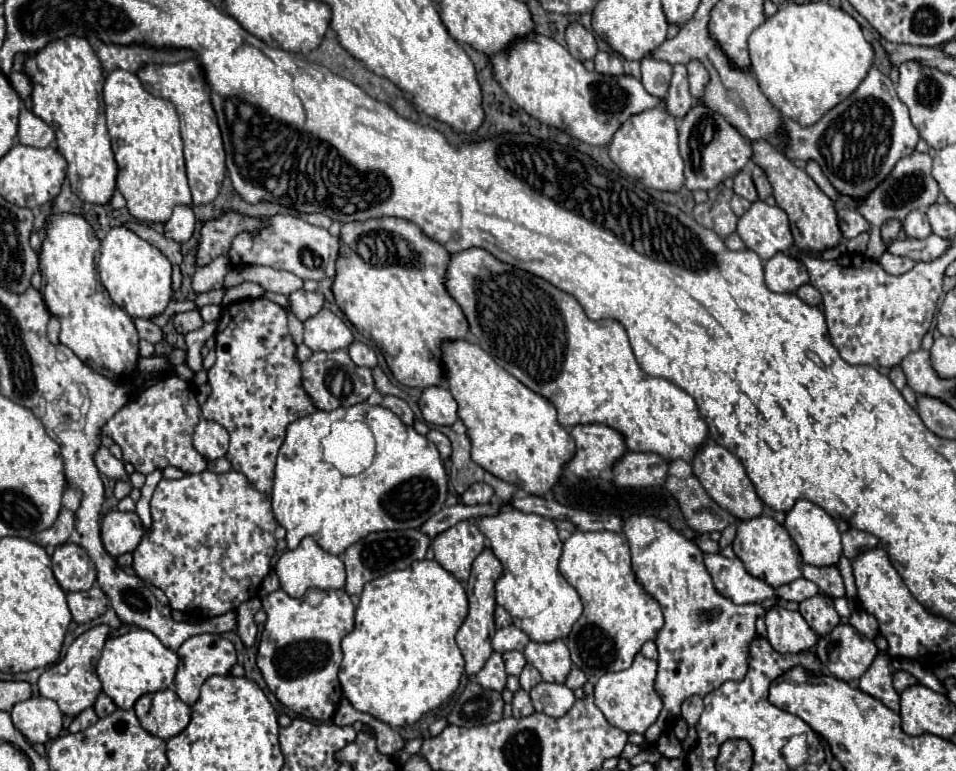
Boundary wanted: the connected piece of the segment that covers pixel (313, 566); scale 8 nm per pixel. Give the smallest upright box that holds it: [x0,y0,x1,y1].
[275,537,345,597]

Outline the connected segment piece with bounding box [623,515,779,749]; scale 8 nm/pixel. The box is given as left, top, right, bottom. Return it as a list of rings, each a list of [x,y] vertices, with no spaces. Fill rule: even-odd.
[[[631,515],[623,519],[623,533],[631,547],[633,571],[645,591],[653,595],[665,615],[665,625],[655,643],[659,651],[657,691],[663,697],[659,719],[645,731],[643,749],[653,747],[657,737],[671,729],[671,717],[679,717],[681,703],[691,695],[707,695],[725,681],[743,681],[747,673],[749,643],[755,639],[755,621],[779,601],[735,605],[717,593],[709,571],[705,569],[703,551],[695,541],[683,537],[667,521],[653,515]]]

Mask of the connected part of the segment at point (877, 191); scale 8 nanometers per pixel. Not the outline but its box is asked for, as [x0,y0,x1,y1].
[839,151,939,261]

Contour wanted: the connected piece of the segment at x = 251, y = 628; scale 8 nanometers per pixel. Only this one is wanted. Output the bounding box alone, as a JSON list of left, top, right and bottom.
[237,599,261,647]

